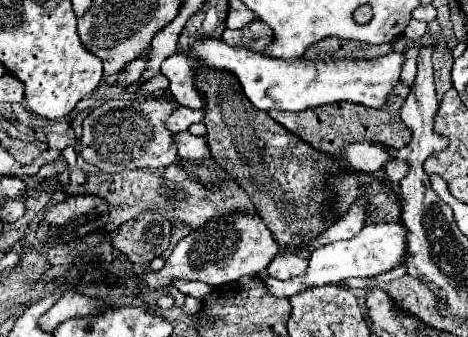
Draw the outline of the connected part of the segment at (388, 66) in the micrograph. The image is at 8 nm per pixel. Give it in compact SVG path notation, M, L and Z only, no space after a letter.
M204 38L194 42L188 52L176 52L162 62L162 74L170 80L170 92L174 98L192 110L204 108L202 98L198 96L198 88L194 86L194 72L192 64L212 64L214 68L230 70L238 76L242 90L246 97L258 110L306 110L330 102L356 102L370 108L382 108L386 98L390 96L392 88L400 80L404 54L392 52L384 58L376 60L304 60L298 62L284 62L278 58L266 58L260 52L250 52L246 48L232 48L224 40Z

